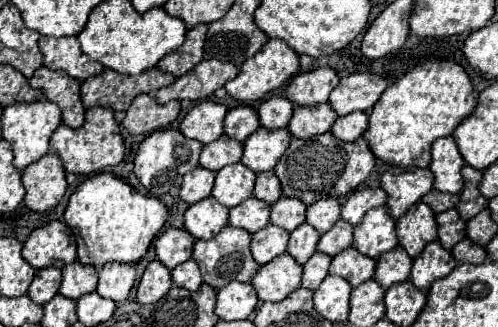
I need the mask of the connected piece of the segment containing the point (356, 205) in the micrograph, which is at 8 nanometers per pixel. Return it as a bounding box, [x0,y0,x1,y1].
[341,187,387,225]

